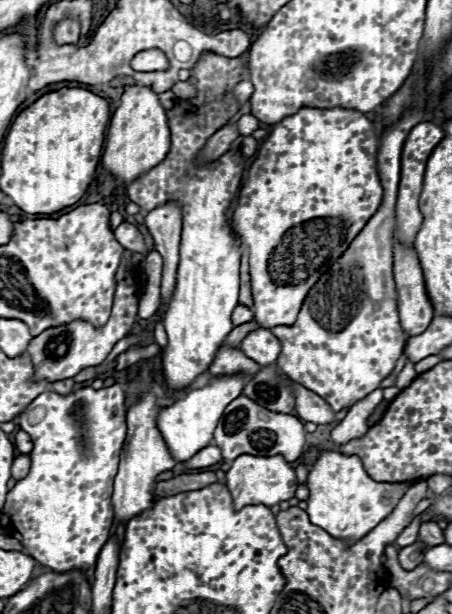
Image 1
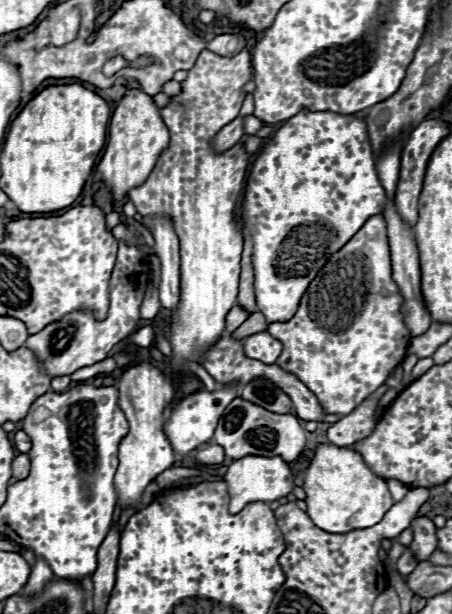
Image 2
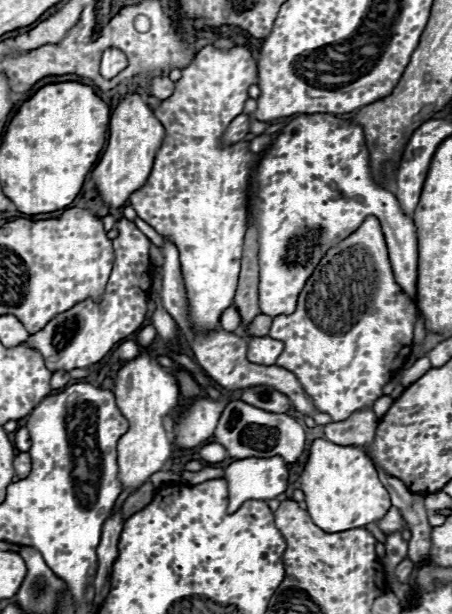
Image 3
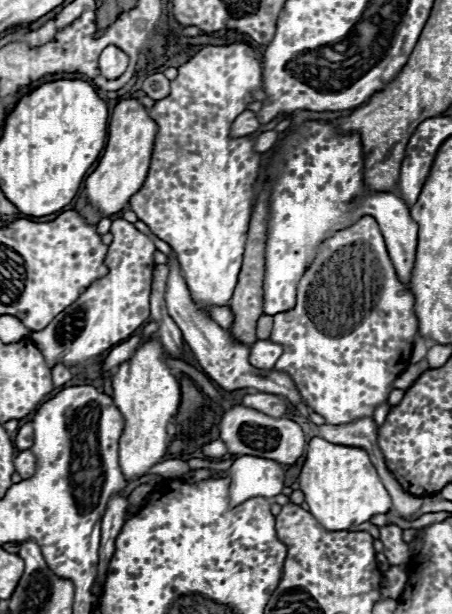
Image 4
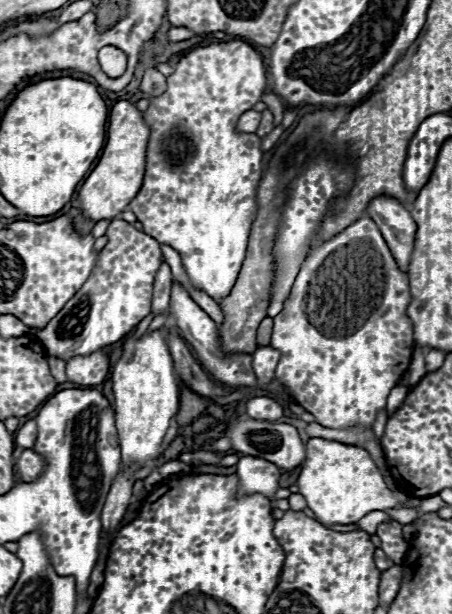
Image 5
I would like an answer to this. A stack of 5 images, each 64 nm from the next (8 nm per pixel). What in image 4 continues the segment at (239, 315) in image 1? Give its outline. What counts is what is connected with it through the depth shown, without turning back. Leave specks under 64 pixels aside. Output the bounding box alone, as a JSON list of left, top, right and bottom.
[208,306,232,328]

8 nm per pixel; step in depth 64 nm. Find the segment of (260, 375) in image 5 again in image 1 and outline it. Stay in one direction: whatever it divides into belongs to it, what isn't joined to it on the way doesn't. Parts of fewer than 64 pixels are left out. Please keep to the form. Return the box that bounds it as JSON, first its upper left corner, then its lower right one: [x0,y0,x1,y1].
[240,328,280,366]

